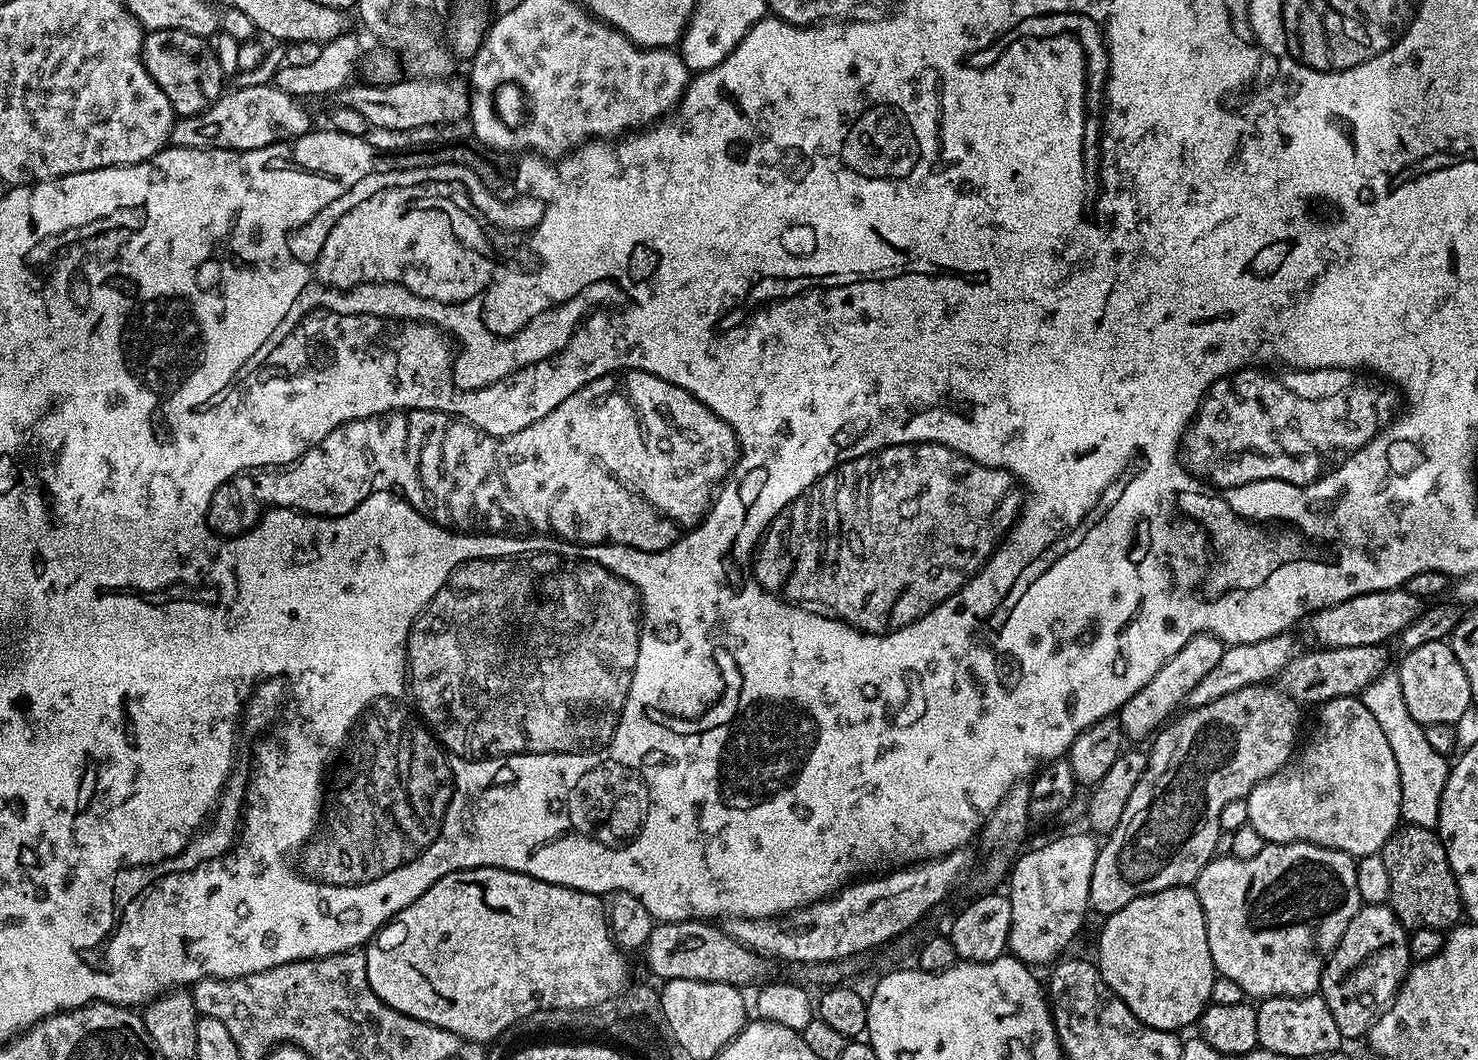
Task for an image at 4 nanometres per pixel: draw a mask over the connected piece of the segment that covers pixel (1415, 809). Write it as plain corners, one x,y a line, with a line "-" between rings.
1385,670
1362,693
1366,710
1374,714
1374,719
1386,734
1386,742
1390,742
1390,750
1394,750
1394,762
1398,762
1398,778
1402,782
1402,806
1400,818
1405,825
1413,824
1423,828
1435,829
1438,822
1438,810
1442,802
1442,790
1446,786
1449,757
1438,754
1430,742
1426,742
1424,725
1410,718
1410,710
1406,710
1406,698
1402,698
1402,682
1399,671

